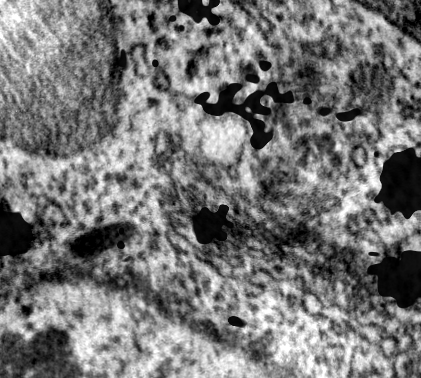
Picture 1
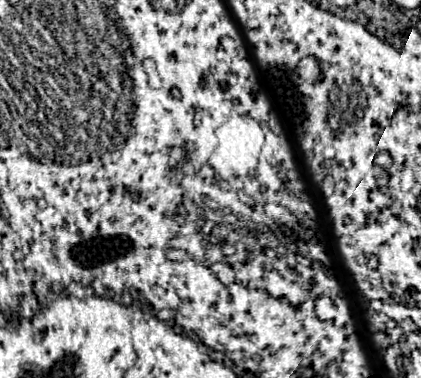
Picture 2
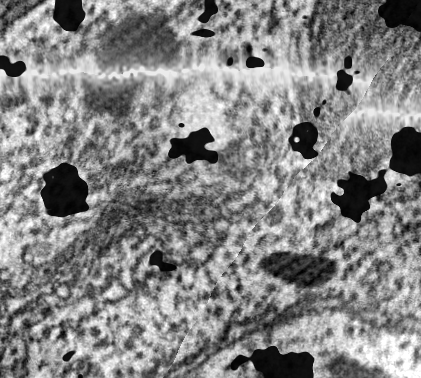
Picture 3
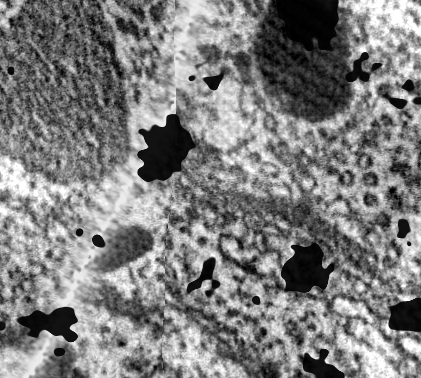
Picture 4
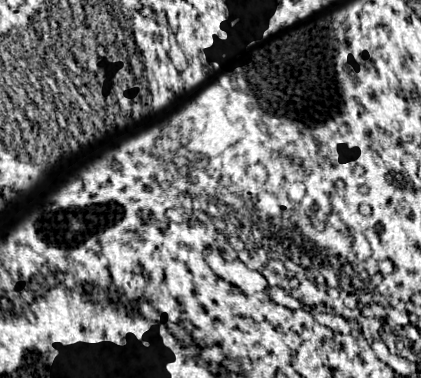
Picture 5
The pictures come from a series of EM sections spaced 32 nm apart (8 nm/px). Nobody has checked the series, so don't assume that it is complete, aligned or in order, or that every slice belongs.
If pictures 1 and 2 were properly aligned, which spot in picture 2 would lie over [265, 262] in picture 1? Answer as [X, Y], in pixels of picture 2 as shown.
[277, 261]

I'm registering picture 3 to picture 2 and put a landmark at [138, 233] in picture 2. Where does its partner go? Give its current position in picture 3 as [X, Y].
[264, 253]

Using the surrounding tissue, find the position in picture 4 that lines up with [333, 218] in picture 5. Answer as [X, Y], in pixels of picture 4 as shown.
[341, 207]

